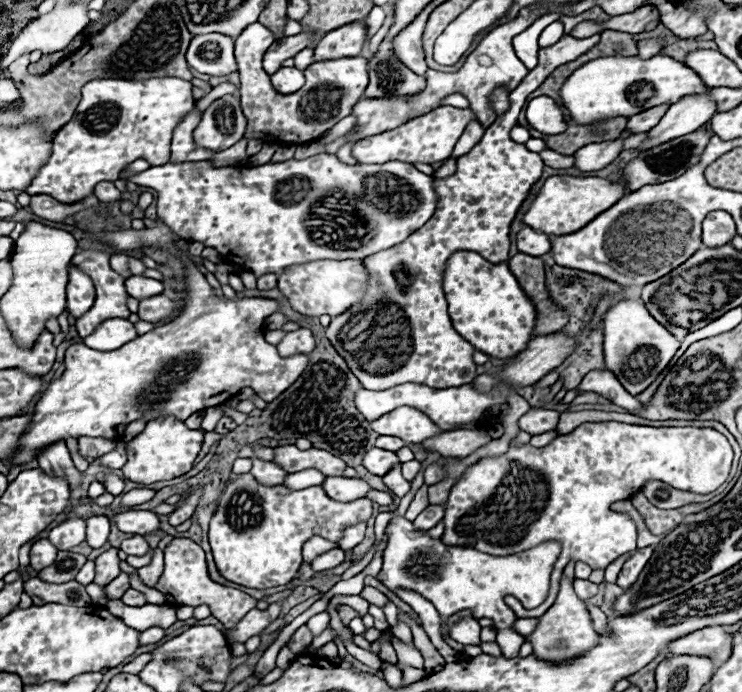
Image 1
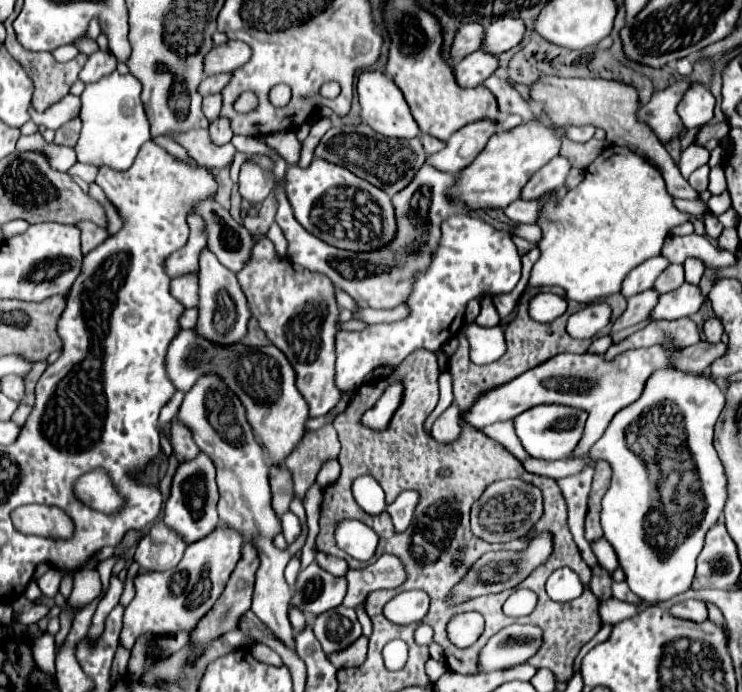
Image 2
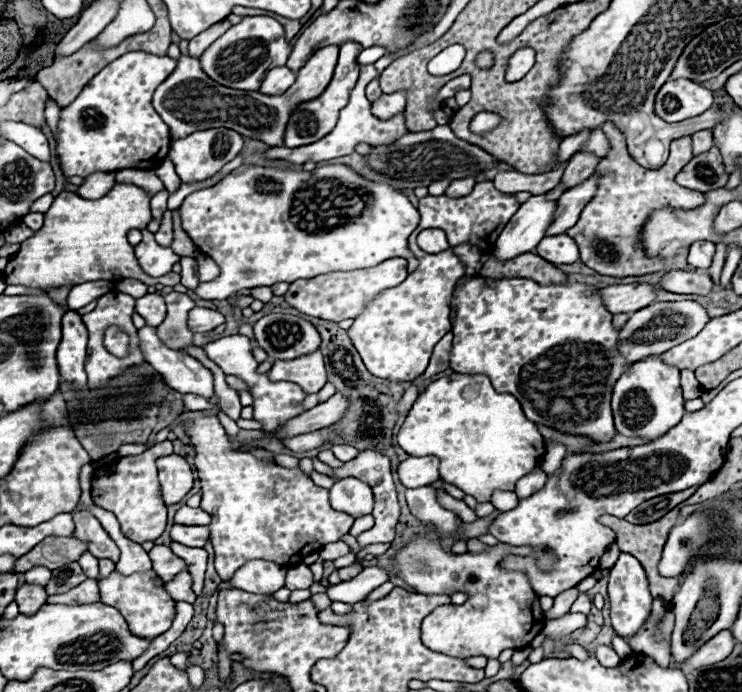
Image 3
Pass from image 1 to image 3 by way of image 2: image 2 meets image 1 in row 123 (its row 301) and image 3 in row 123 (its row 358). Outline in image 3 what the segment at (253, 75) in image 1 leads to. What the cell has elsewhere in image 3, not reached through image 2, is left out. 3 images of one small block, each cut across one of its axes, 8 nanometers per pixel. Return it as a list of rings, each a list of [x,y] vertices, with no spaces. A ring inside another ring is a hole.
[[[346,42],[340,46],[340,58],[338,58],[338,64],[336,64],[336,72],[334,72],[334,78],[332,82],[328,84],[328,88],[324,90],[324,94],[320,98],[314,98],[314,100],[308,100],[304,104],[300,104],[292,116],[290,116],[290,122],[286,126],[286,134],[284,134],[284,146],[306,146],[310,142],[316,142],[318,138],[323,138],[330,133],[335,127],[339,112],[348,104],[350,92],[354,88],[358,80],[358,72],[360,72],[360,66],[356,62],[358,54],[362,52],[364,48],[356,42]]]

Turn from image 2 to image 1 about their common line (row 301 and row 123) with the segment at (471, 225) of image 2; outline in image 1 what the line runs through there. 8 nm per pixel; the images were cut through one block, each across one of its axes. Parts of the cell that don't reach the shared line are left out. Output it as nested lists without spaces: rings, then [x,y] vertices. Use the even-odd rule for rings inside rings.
[[[440,106],[432,110],[430,114],[424,114],[420,118],[414,118],[406,122],[404,126],[396,130],[388,130],[370,138],[364,138],[362,142],[356,142],[352,148],[352,156],[360,164],[386,164],[390,160],[402,160],[402,162],[442,162],[452,156],[454,144],[466,130],[466,126],[476,120],[476,114],[472,110],[460,110],[454,106]]]

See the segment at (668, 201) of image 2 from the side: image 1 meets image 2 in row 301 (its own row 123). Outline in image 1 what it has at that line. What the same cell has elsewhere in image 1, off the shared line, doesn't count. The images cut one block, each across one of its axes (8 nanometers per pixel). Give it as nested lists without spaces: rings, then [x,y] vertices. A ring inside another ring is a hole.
[[[614,54],[590,60],[576,68],[566,78],[560,90],[560,98],[568,108],[574,124],[592,126],[616,116],[630,118],[642,110],[648,110],[650,106],[658,106],[658,102],[674,104],[678,98],[686,94],[698,94],[702,88],[704,82],[700,76],[670,56],[656,54],[648,60],[642,60],[638,56]]]

